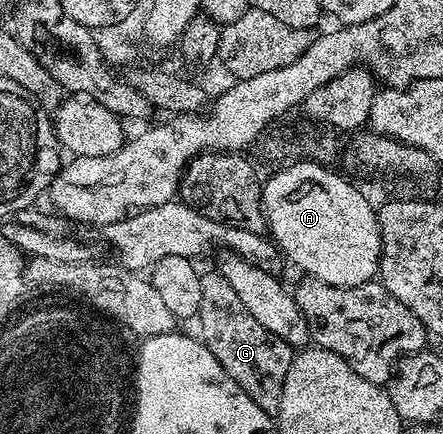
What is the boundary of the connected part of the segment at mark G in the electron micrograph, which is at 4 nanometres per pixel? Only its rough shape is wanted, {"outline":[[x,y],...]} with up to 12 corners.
{"outline":[[202,273],[197,336],[264,412],[295,350]]}

